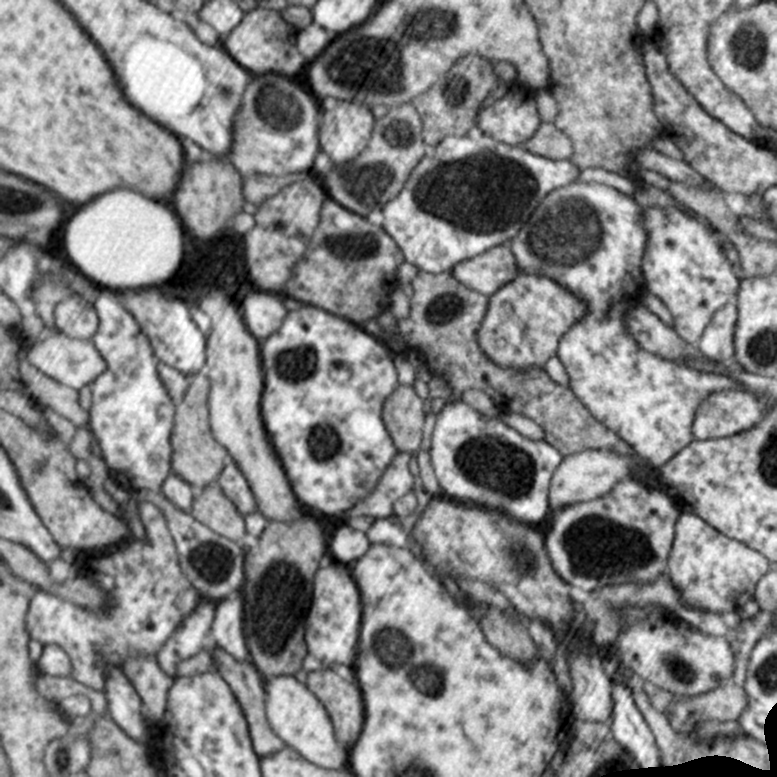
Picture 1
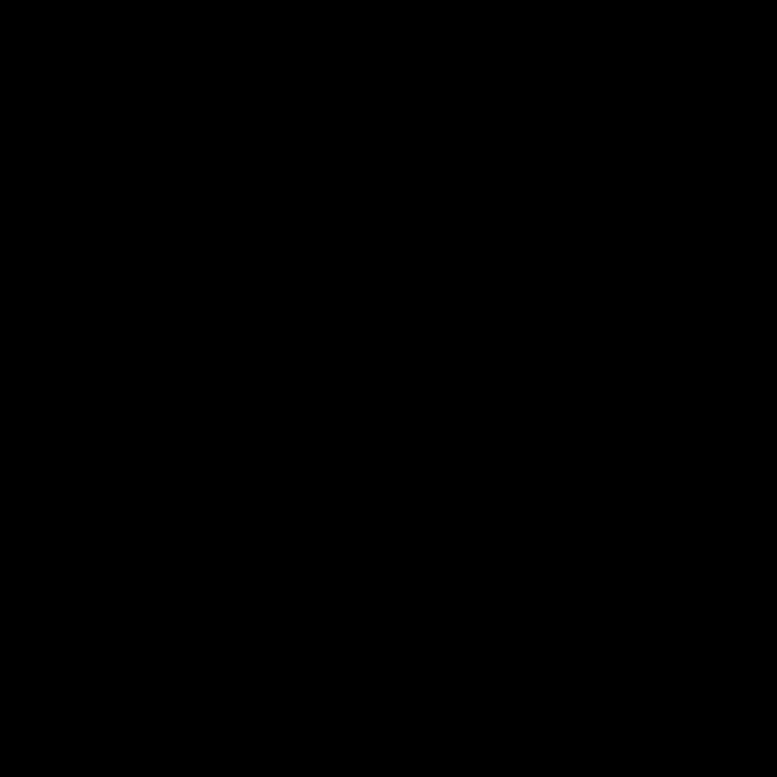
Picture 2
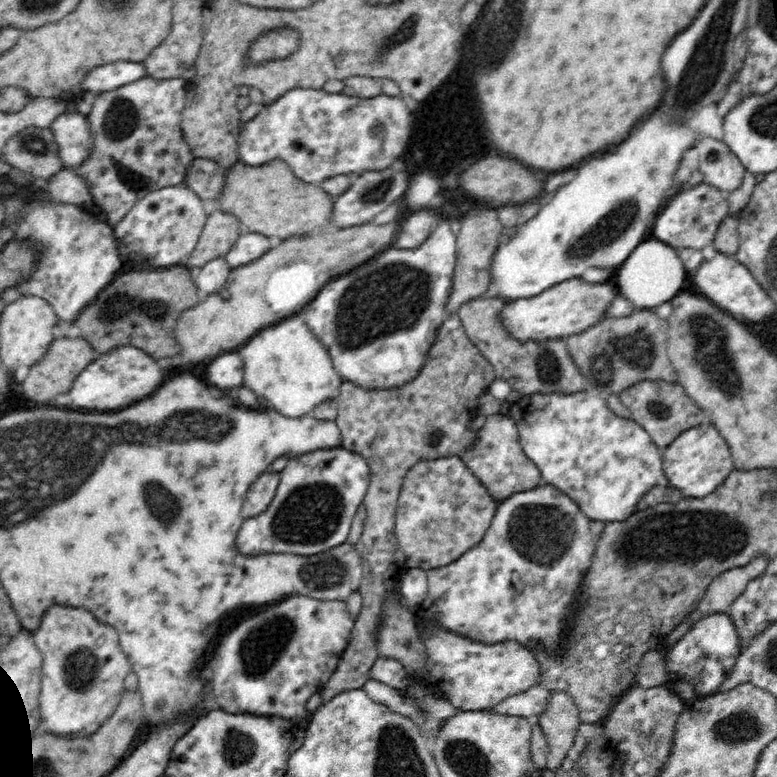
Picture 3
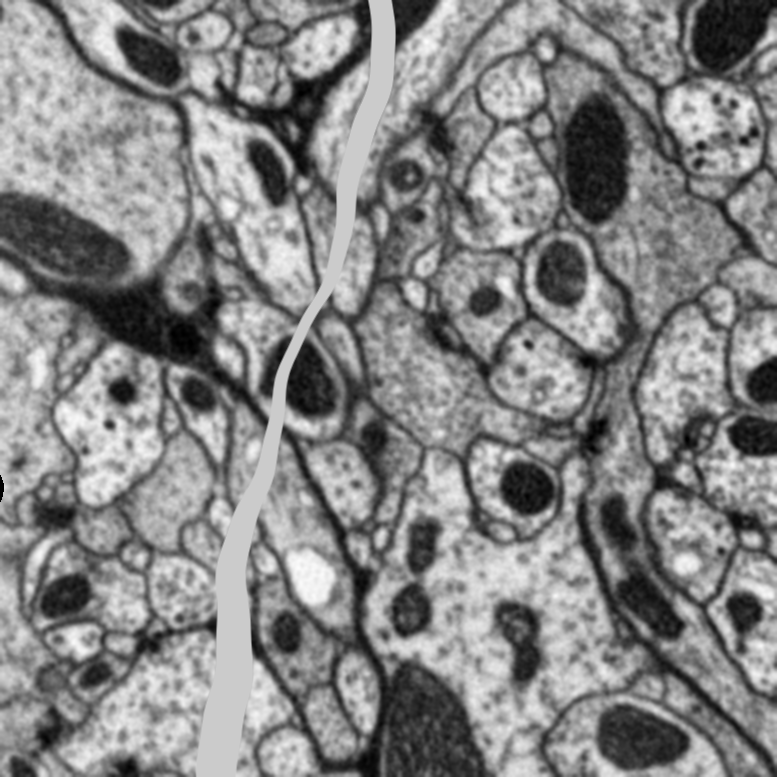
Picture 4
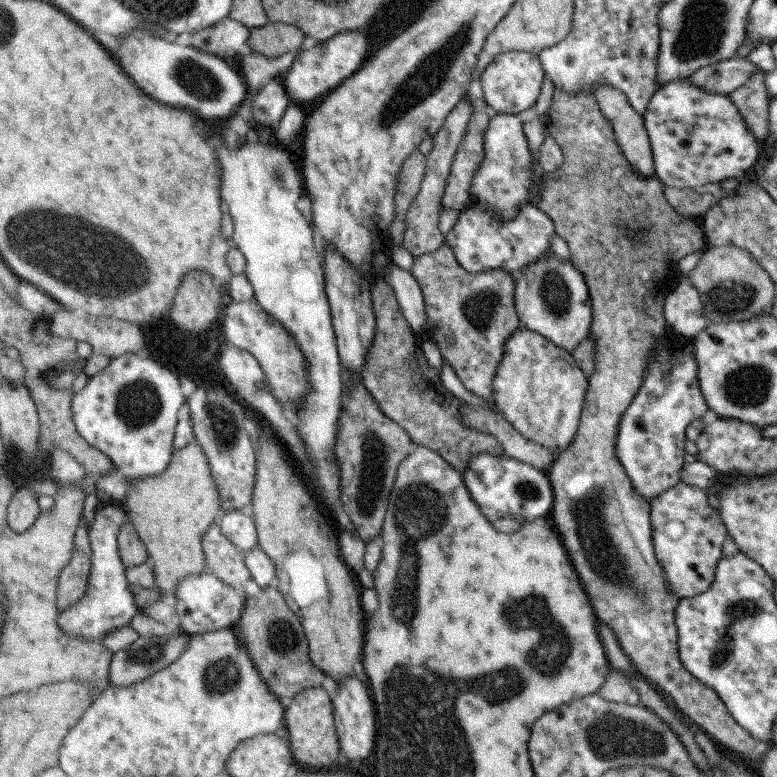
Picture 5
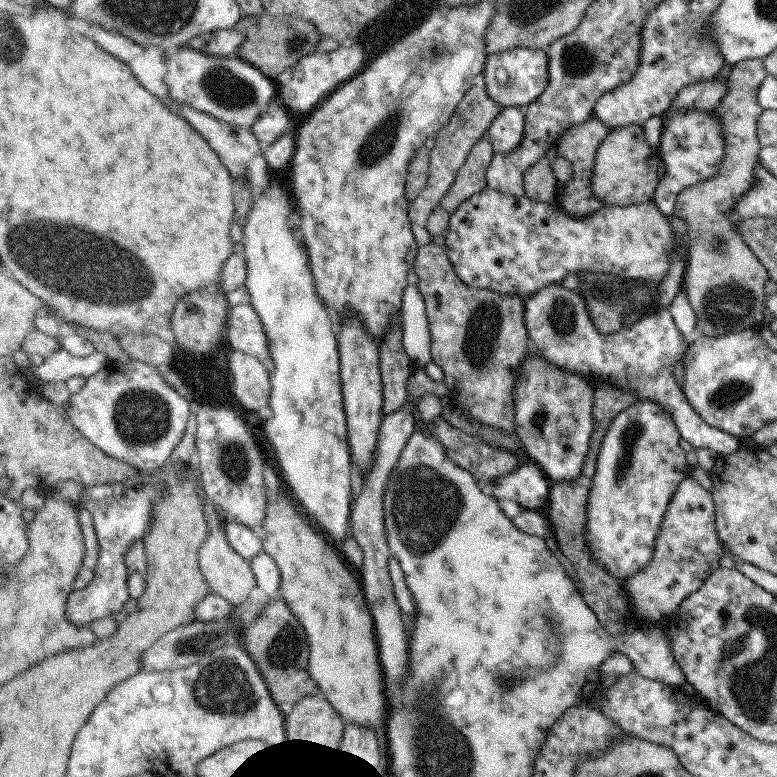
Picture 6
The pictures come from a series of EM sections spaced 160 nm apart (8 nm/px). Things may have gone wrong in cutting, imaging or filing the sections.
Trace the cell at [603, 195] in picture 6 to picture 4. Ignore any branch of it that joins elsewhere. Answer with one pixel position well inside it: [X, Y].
[538, 11]

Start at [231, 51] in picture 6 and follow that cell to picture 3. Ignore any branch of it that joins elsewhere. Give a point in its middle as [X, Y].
[719, 170]

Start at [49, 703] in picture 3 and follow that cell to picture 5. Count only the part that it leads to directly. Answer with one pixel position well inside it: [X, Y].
[579, 742]

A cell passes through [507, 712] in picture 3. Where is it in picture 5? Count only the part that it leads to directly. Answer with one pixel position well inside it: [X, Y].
[686, 315]

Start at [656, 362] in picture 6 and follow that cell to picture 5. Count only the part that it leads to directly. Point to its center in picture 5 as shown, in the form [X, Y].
[551, 297]

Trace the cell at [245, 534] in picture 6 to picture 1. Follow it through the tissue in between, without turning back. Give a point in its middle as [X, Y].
[233, 482]

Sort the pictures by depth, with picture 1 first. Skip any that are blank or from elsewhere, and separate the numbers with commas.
1, 3, 4, 5, 6

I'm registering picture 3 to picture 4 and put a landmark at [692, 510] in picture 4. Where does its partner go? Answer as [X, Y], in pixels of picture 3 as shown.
[314, 695]

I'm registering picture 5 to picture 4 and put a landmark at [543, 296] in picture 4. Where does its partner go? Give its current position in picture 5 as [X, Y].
[529, 293]

